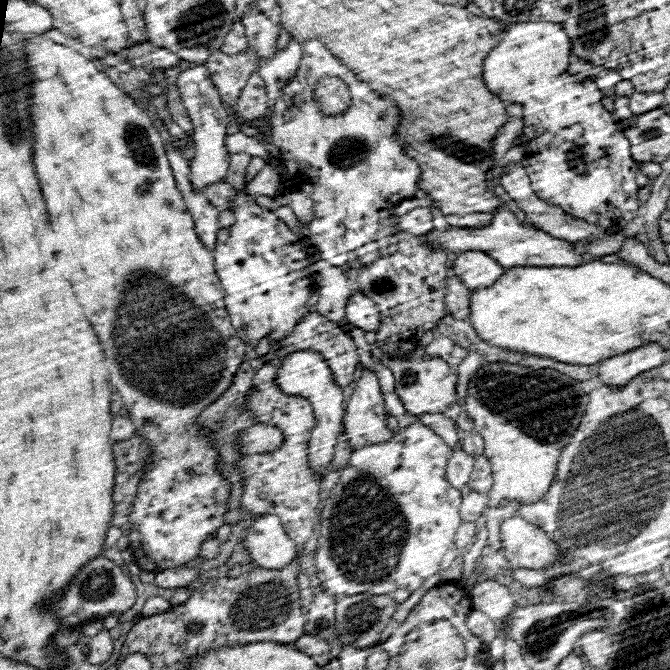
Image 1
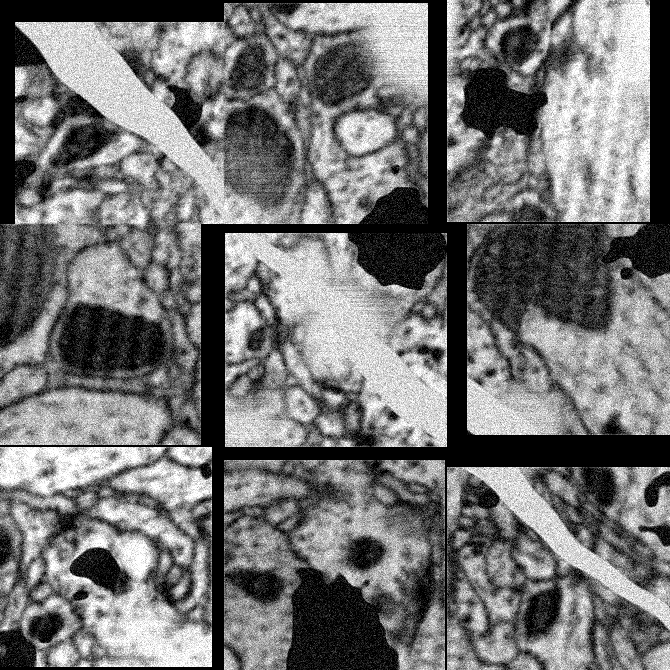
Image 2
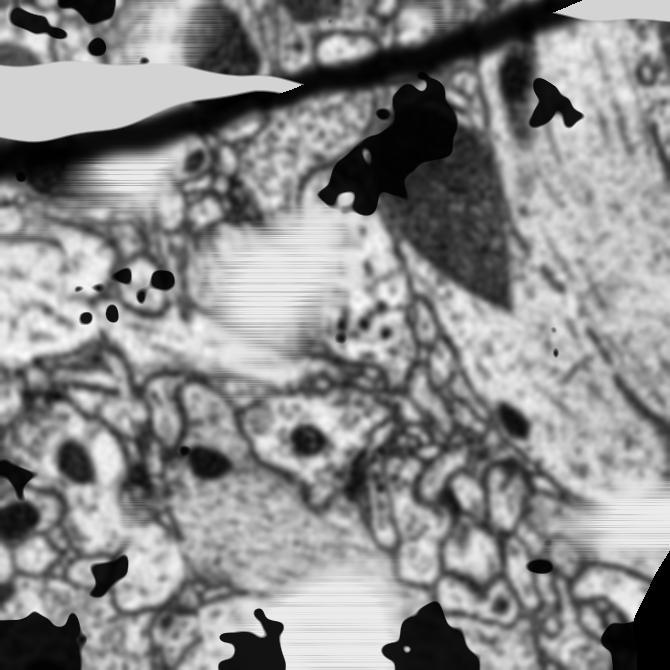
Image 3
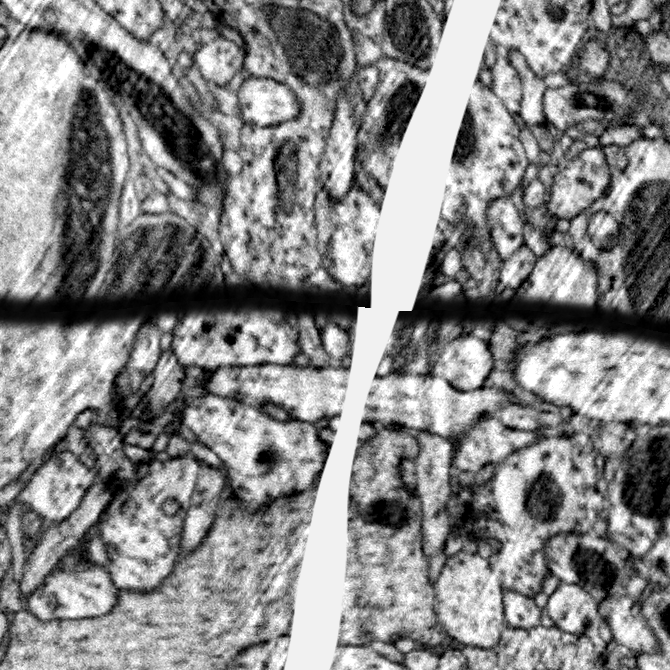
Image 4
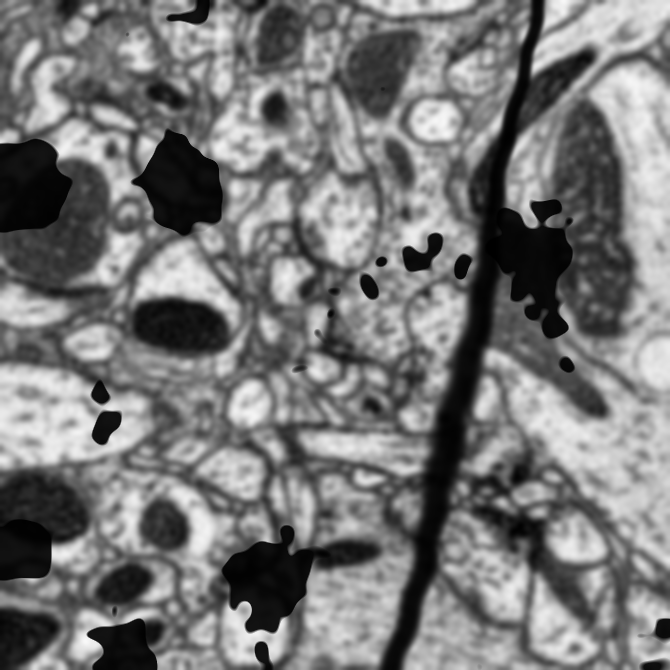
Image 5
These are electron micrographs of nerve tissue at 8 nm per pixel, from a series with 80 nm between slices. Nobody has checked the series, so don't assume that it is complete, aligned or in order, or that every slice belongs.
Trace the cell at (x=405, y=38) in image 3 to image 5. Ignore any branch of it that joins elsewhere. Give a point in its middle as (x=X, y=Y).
(x=466, y=79)

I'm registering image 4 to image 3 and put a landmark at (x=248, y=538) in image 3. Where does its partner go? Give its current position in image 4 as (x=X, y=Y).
(x=363, y=591)

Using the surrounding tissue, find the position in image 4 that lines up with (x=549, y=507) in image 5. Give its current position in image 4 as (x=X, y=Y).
(x=80, y=448)

